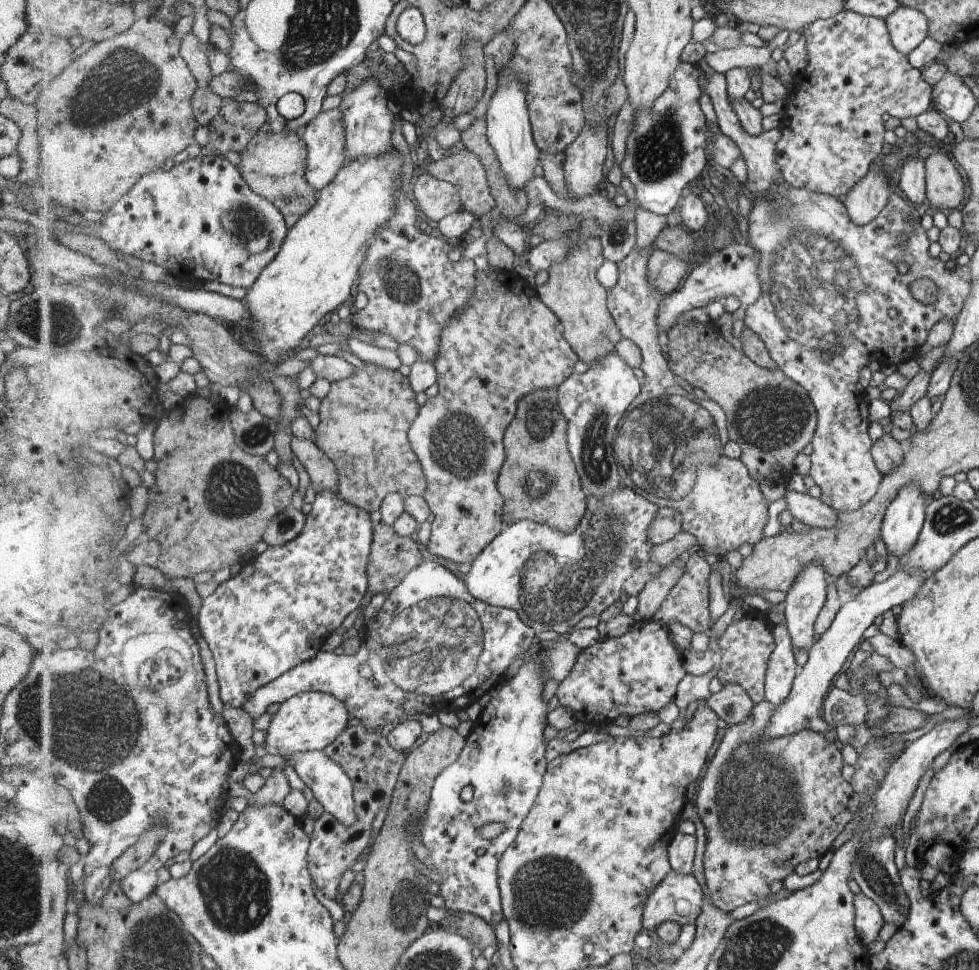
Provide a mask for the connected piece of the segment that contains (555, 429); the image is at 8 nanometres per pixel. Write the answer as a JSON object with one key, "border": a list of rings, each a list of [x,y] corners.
{"border":[[[558,388],[539,389],[521,398],[516,417],[506,430],[504,445],[508,454],[505,470],[513,470],[501,472],[501,480],[498,482],[501,494],[509,498],[509,505],[505,506],[505,524],[533,519],[549,523],[564,533],[572,531],[587,512],[588,494],[584,490],[580,472],[568,445],[568,418],[562,414]]]}

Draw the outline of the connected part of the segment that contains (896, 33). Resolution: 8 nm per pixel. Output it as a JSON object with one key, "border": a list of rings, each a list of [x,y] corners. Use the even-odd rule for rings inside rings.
{"border":[[[899,4],[884,19],[892,45],[905,56],[928,36],[928,19],[921,10]]]}

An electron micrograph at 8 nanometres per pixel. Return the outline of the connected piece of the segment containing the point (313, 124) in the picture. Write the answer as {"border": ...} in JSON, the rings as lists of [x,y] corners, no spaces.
{"border":[[[339,109],[323,111],[305,126],[304,139],[309,147],[308,181],[320,192],[341,170],[347,161],[348,130],[344,122],[344,112]]]}

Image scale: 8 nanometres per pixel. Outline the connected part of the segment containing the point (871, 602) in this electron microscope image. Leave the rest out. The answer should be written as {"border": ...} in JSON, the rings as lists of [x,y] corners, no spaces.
{"border":[[[897,570],[886,581],[867,586],[852,601],[841,606],[831,626],[810,648],[808,659],[799,669],[787,700],[781,706],[775,707],[766,728],[769,729],[769,734],[777,738],[800,733],[804,728],[817,728],[821,732],[832,730],[824,719],[823,709],[824,700],[831,690],[835,676],[837,673],[845,672],[851,656],[864,640],[865,630],[873,626],[875,618],[881,614],[886,615],[893,606],[901,606],[905,601],[911,601],[924,580],[923,573]]]}

